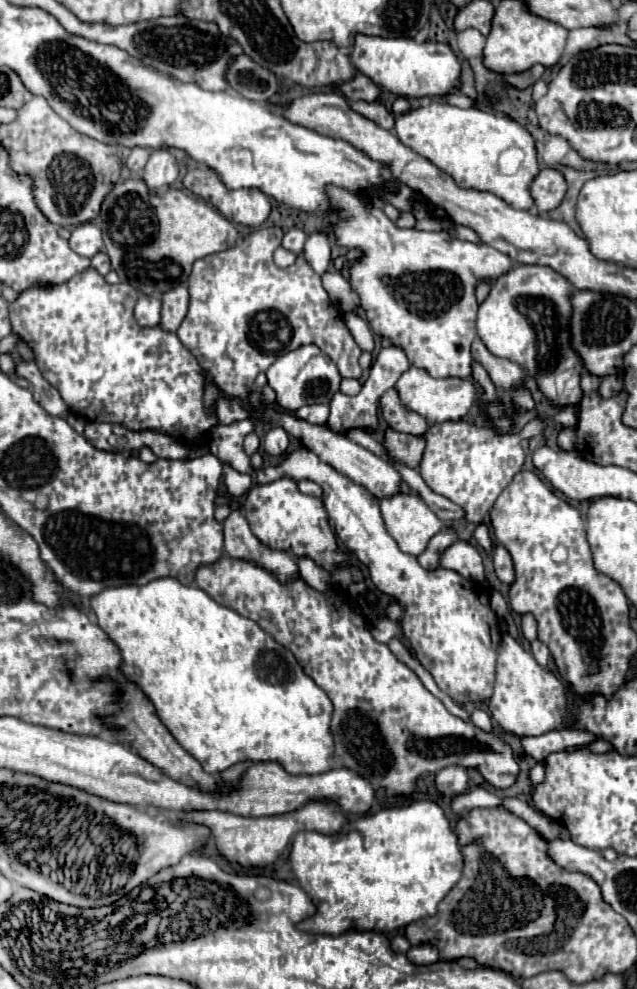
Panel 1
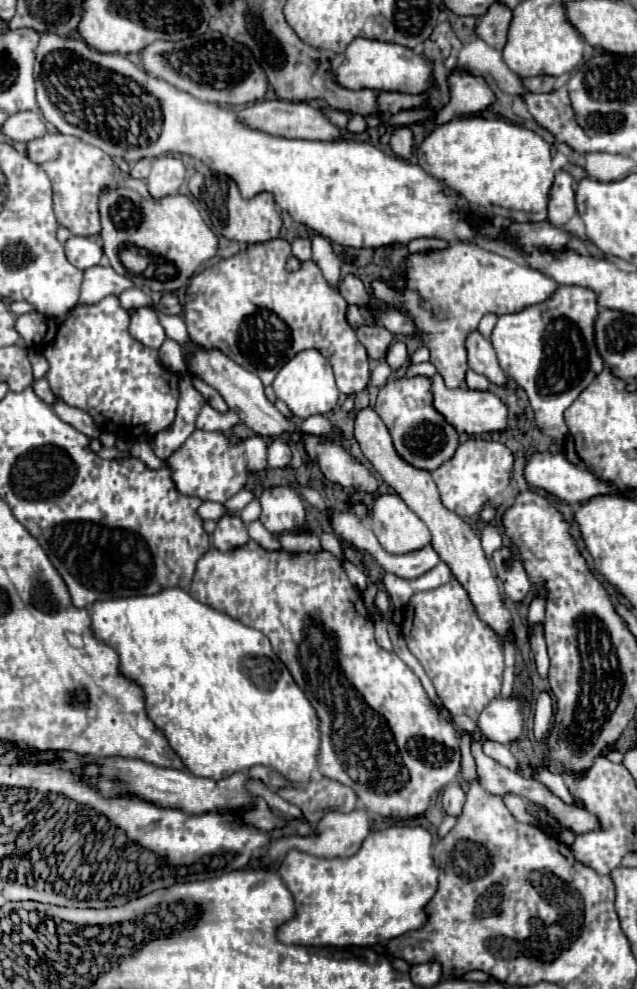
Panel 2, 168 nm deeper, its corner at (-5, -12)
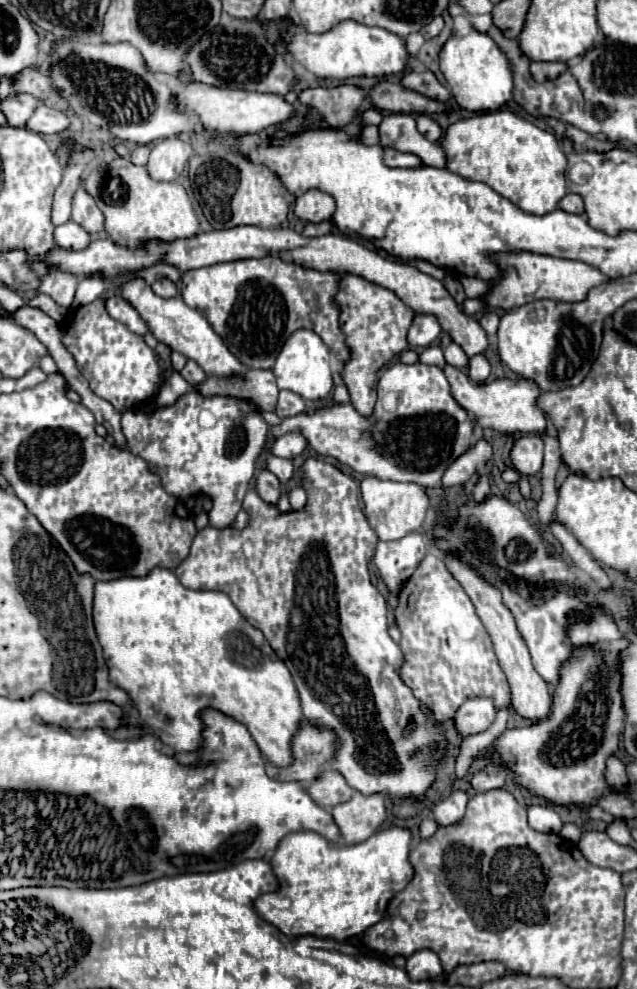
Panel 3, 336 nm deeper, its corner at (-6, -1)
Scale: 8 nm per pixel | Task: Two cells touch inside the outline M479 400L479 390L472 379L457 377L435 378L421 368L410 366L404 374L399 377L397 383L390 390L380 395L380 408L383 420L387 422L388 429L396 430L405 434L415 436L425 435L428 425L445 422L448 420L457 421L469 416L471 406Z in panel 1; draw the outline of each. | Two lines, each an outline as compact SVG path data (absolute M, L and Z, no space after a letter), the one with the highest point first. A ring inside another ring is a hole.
M410 366L399 377L394 385L394 390L397 392L401 404L425 418L428 425L448 420L465 419L469 416L471 406L479 400L479 390L472 379L457 377L435 378L431 377L425 370L413 366Z
M394 387L380 395L380 408L383 420L389 425L388 429L415 436L425 435L428 421L401 404Z

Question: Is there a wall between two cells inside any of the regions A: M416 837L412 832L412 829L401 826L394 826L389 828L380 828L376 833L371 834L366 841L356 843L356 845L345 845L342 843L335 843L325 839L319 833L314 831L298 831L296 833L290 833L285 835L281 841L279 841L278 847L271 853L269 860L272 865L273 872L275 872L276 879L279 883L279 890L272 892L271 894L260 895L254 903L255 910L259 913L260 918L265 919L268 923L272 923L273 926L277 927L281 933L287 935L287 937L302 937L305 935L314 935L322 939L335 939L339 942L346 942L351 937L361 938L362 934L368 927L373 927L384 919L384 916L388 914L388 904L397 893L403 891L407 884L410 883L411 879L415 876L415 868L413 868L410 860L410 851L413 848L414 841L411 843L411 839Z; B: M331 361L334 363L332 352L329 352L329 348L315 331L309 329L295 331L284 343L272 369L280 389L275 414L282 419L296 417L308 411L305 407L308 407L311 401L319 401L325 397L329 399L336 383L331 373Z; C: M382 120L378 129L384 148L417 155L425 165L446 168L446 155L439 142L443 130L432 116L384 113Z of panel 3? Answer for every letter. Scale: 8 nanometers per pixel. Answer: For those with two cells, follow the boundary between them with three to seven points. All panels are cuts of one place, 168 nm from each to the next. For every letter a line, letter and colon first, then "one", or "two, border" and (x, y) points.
A: one
B: two, border (280, 390), (292, 390), (308, 403)
C: two, border (415, 116), (414, 124), (416, 128), (429, 140), (438, 142)

